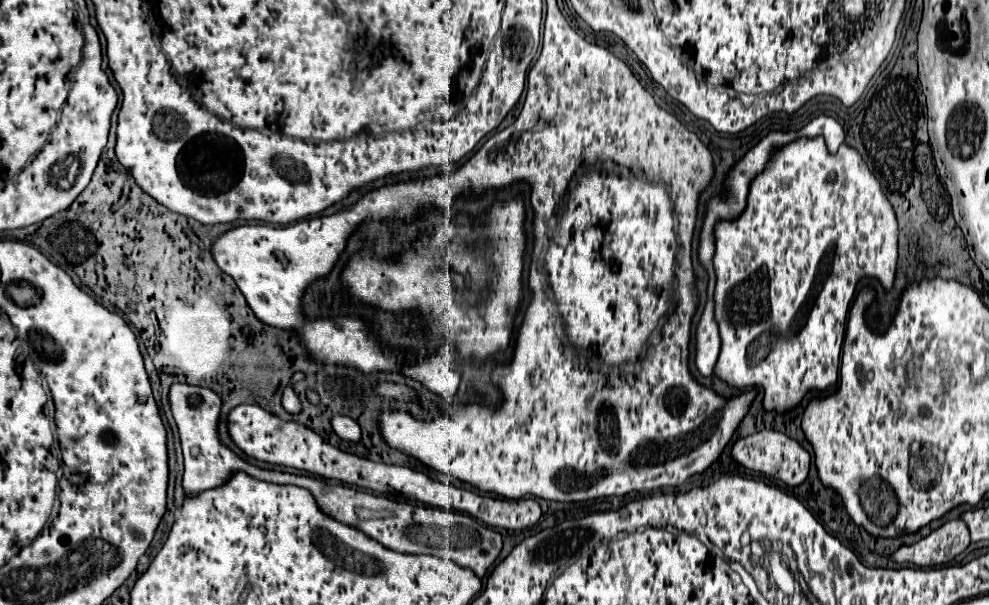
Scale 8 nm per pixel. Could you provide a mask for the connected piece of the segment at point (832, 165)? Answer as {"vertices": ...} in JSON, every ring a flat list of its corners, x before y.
{"vertices":[[800,137,792,143,786,143,786,145,774,149,764,171,760,171,750,183,744,213,736,219,730,219,730,221,724,221,724,219,716,221,714,245,716,245,716,251,712,257,712,265,714,265,714,273,716,273,714,319,718,323,720,341,722,341,720,355,714,365,714,375,736,389,756,387,760,391,764,391,764,397,762,397,764,411,788,413,800,405,800,401,804,399,804,395,808,391,812,391,812,389,826,391,838,383,844,327,846,327,848,309,852,307,852,301,856,295,856,285,862,279,878,279,884,291,892,291,894,279,896,279,896,263,898,263,898,219,896,219,894,207,890,205,880,181,868,169,866,161,862,159,862,155,854,147,848,147,846,143,842,143,838,153,829,153,824,137,812,137,812,139]]}

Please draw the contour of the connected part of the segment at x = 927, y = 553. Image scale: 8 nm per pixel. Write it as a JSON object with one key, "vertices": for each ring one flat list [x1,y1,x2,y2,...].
{"vertices":[[946,521,942,527,932,531,928,537,920,539,910,547,900,547,892,559,898,563,912,563,918,567,932,567,932,565,946,565,958,553,962,553,970,543,966,525,956,521]]}

